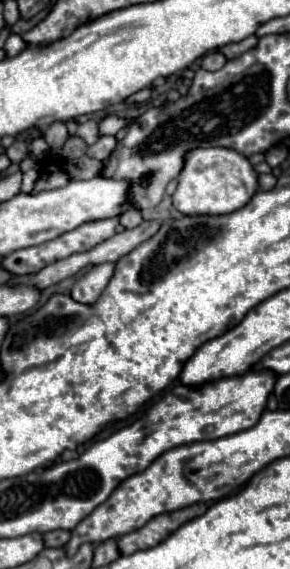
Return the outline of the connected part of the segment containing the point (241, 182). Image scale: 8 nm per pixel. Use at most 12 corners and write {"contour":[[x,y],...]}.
{"contour":[[194,149],[174,191],[182,215],[226,215],[258,191],[234,149]]}

